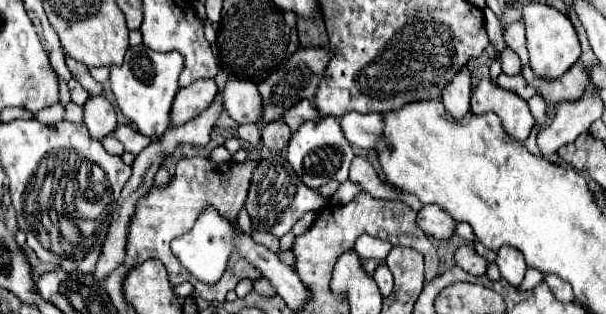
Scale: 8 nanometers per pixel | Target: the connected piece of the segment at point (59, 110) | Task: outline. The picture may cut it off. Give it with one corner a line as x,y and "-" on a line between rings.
58,103
58,105
50,105
50,109
42,109
42,113
34,115
34,119
38,119
40,123
46,123
46,125
52,125
52,123
62,121
62,115
64,115
64,107

